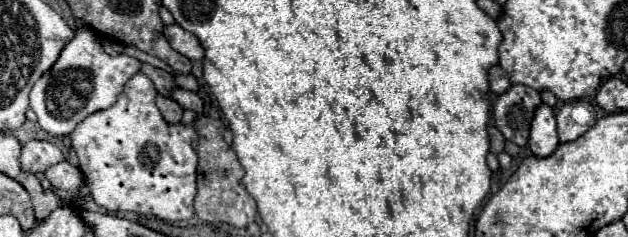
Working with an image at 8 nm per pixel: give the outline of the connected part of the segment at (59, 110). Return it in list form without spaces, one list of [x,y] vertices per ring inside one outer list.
[[[77,28],[75,38],[61,50],[53,68],[49,68],[31,90],[31,108],[37,114],[39,126],[51,136],[71,134],[83,118],[113,106],[125,82],[137,74],[139,68],[141,62],[127,54],[109,56],[97,42],[93,30]]]

